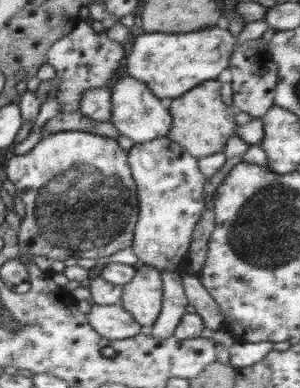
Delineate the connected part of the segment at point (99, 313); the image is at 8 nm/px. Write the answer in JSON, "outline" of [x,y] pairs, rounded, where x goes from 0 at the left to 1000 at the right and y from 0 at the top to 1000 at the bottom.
{"outline":[[[313,784],[290,809],[300,840],[340,871],[407,876],[440,871],[470,856],[470,840],[410,789]]]}

